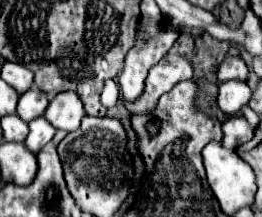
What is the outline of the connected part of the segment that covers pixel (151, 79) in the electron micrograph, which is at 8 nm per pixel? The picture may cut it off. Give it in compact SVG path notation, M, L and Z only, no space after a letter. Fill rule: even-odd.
M169 54L149 70L149 76L145 82L145 92L141 94L141 98L137 102L125 102L125 106L133 114L135 112L147 114L149 110L153 110L157 106L157 100L165 92L169 92L177 82L191 80L191 78L193 78L191 64L179 54Z

